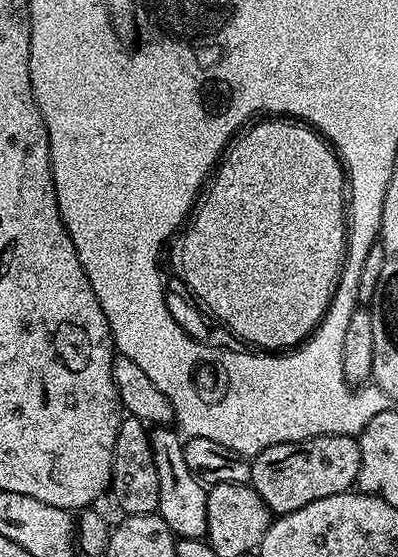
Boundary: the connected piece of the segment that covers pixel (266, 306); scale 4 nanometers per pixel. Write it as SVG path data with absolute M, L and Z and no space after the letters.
M267 117L264 120L264 123L255 121L240 130L224 147L205 190L195 200L185 226L170 240L169 251L171 247L171 267L176 277L188 287L186 290L208 312L211 310L237 338L244 339L247 342L244 344L255 349L291 349L302 343L319 326L331 298L335 296L335 285L339 282L345 254L345 172L327 140L310 126L283 117Z

